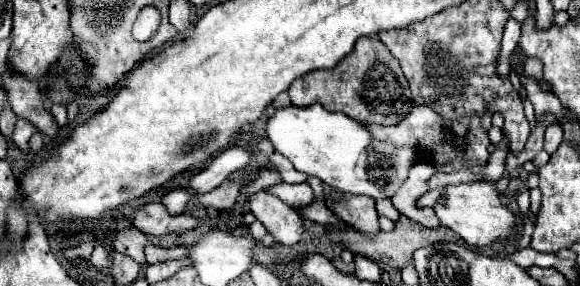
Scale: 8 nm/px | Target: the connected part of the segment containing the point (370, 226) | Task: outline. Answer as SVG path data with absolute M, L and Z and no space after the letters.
M325 187L327 207L339 215L347 225L373 235L379 231L375 201L367 195L351 195L333 187Z

